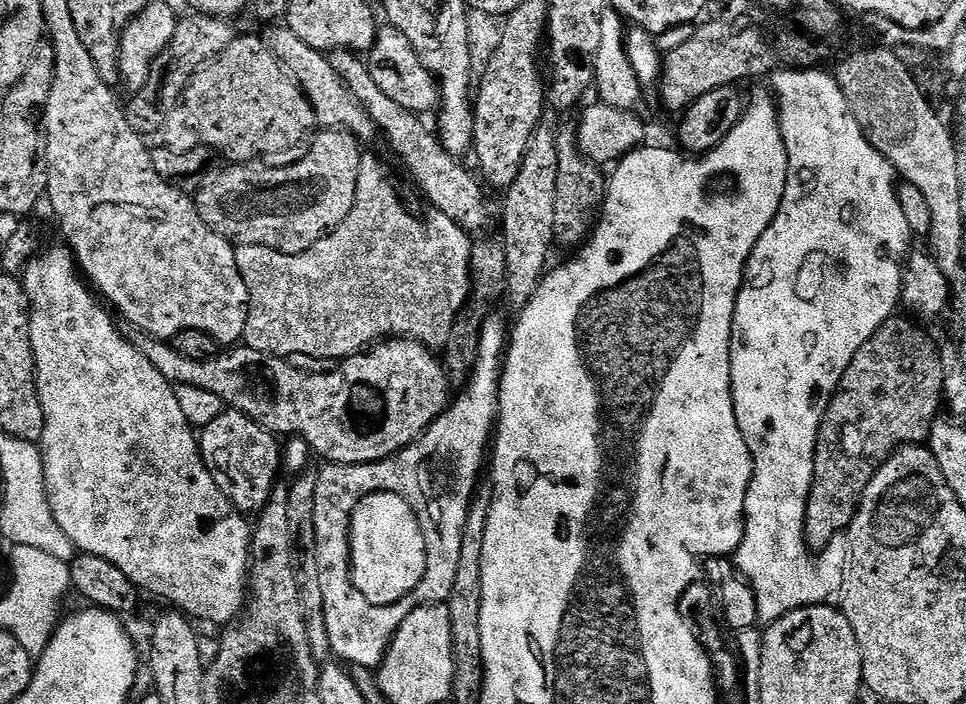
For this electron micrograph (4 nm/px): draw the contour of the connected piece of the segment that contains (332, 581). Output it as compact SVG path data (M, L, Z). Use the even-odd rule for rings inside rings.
M493 314L486 318L482 326L482 338L478 340L478 358L474 362L474 370L463 385L460 397L453 399L438 419L414 443L408 445L395 456L380 460L377 464L328 464L319 469L317 493L314 494L314 534L318 571L322 585L322 597L325 602L326 628L329 631L330 646L333 653L341 661L349 665L357 664L376 670L384 660L388 645L392 643L392 635L410 613L424 604L446 602L453 590L455 575L458 572L459 555L462 550L462 534L465 532L466 518L472 506L472 500L479 486L478 478L482 466L486 464L488 451L498 420L500 406L500 374L504 370L506 349L510 343L510 324ZM388 491L404 499L412 507L423 530L425 542L426 566L421 584L400 601L392 605L375 605L358 590L354 582L352 565L350 565L351 546L350 522L352 513L361 500L372 492Z

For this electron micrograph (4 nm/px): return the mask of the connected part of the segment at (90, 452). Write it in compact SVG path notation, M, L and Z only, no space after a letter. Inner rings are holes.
M59 247L33 255L22 269L22 283L28 296L29 337L32 339L35 360L36 392L40 396L45 414L42 441L45 492L49 498L54 522L62 528L63 534L66 534L66 538L76 550L86 554L98 554L98 558L106 558L106 562L114 562L114 566L118 566L118 570L122 570L122 574L126 574L126 578L130 578L130 582L136 585L137 589L145 593L153 592L154 595L169 600L172 603L169 605L173 609L197 621L198 619L209 620L212 624L220 624L219 626L231 625L246 607L252 547L252 528L249 521L248 524L244 521L247 519L237 513L235 506L226 498L226 494L218 490L214 478L210 478L210 470L206 470L206 462L200 453L197 433L192 425L186 422L186 414L182 414L178 406L175 387L169 380L162 378L162 374L158 374L154 366L150 366L150 362L129 342L123 331L120 333L112 325L113 313L101 303L97 293L90 290L89 285L82 279L71 251L67 247Z

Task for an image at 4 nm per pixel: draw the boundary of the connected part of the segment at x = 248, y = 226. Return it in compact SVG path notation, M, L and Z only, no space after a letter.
M324 130L313 139L307 154L305 154L301 160L294 162L290 166L282 166L281 168L269 168L267 166L229 167L227 169L229 172L218 173L209 184L202 185L197 192L194 192L198 214L202 218L202 222L206 222L206 226L213 234L226 238L234 246L245 244L246 246L262 246L263 248L269 248L275 252L290 254L291 256L294 254L302 254L306 250L310 250L310 246L317 244L323 236L327 236L329 232L332 232L350 214L350 210L354 206L356 191L358 190L358 174L360 173L360 158L362 155L360 144L361 141L353 136L351 132L345 132L343 130Z

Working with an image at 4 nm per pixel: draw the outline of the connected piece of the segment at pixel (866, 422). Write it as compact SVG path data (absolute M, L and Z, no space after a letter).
M893 318L875 332L854 354L850 366L840 383L840 391L833 396L824 411L816 439L814 478L808 495L804 515L804 542L813 553L819 554L829 547L836 535L843 533L856 517L856 507L864 496L866 486L874 478L881 464L893 452L906 444L923 445L931 437L932 425L941 415L944 399L944 371L940 357L940 344L932 341L922 329L908 320Z

